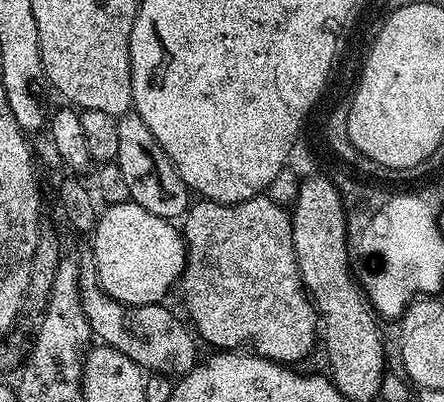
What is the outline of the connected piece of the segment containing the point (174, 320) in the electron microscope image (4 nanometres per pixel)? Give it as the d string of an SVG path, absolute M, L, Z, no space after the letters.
M85 257L84 260L81 258L78 270L82 313L86 315L93 336L103 346L118 349L118 353L130 357L130 361L134 361L148 373L179 377L193 371L198 362L197 340L187 326L184 328L180 324L180 319L174 312L167 311L160 303L146 303L143 307L134 307L110 297L100 287L96 260L91 257Z

